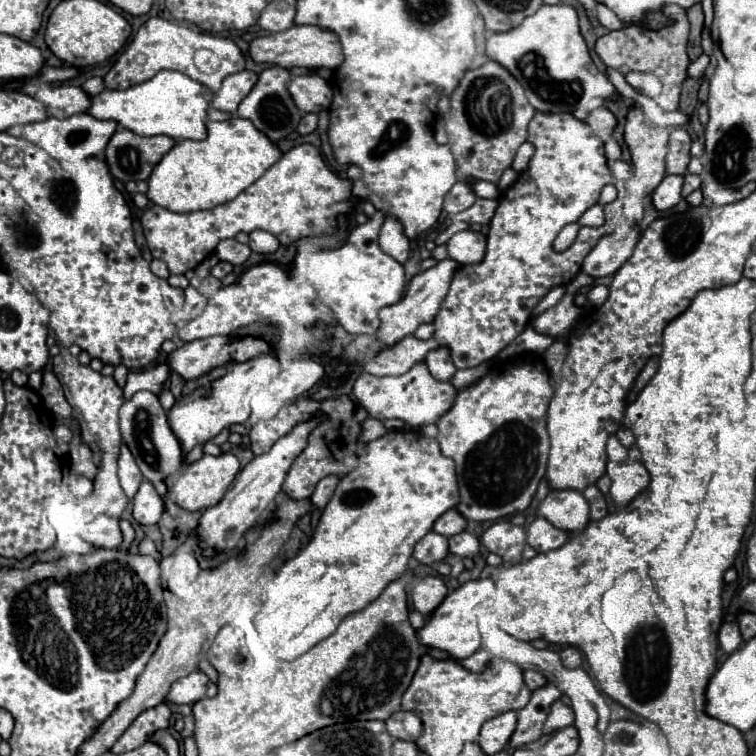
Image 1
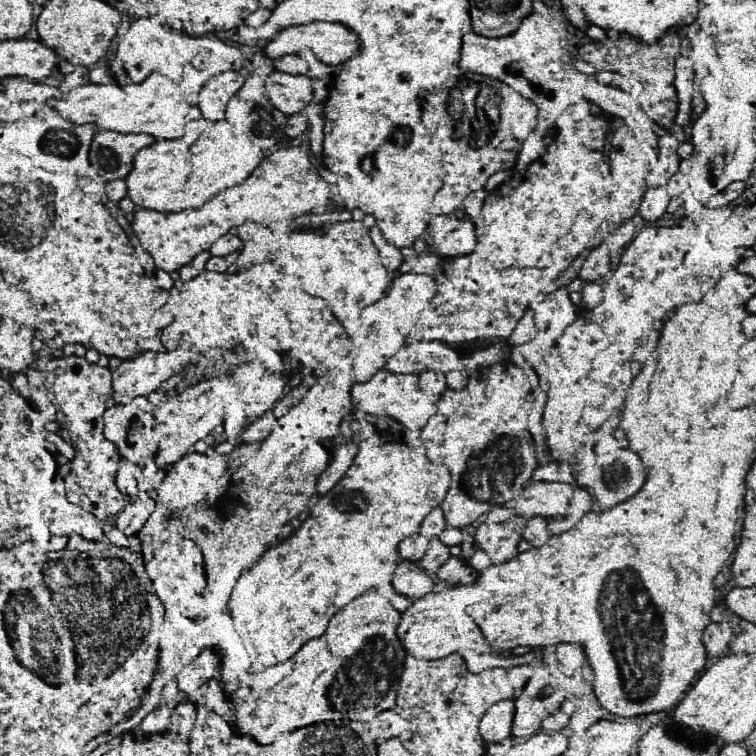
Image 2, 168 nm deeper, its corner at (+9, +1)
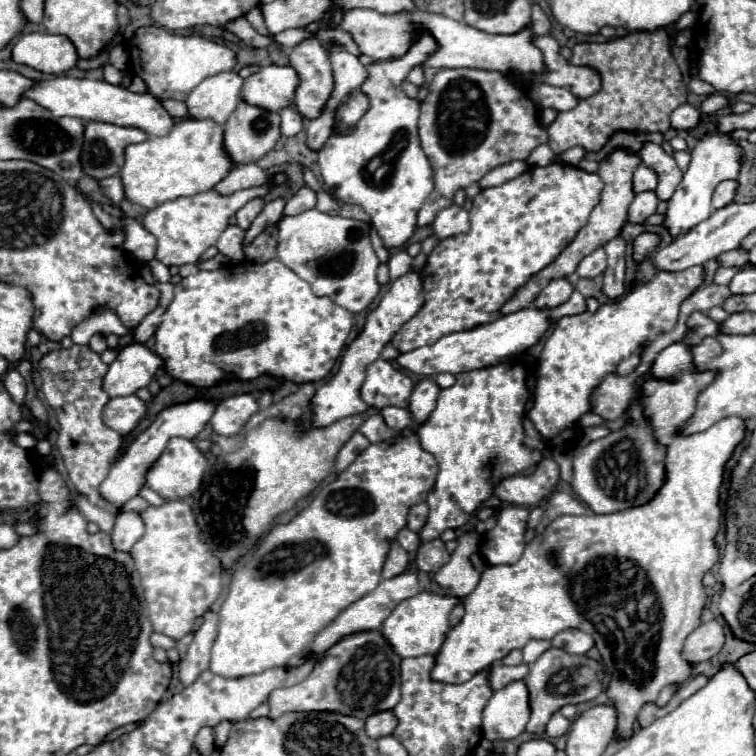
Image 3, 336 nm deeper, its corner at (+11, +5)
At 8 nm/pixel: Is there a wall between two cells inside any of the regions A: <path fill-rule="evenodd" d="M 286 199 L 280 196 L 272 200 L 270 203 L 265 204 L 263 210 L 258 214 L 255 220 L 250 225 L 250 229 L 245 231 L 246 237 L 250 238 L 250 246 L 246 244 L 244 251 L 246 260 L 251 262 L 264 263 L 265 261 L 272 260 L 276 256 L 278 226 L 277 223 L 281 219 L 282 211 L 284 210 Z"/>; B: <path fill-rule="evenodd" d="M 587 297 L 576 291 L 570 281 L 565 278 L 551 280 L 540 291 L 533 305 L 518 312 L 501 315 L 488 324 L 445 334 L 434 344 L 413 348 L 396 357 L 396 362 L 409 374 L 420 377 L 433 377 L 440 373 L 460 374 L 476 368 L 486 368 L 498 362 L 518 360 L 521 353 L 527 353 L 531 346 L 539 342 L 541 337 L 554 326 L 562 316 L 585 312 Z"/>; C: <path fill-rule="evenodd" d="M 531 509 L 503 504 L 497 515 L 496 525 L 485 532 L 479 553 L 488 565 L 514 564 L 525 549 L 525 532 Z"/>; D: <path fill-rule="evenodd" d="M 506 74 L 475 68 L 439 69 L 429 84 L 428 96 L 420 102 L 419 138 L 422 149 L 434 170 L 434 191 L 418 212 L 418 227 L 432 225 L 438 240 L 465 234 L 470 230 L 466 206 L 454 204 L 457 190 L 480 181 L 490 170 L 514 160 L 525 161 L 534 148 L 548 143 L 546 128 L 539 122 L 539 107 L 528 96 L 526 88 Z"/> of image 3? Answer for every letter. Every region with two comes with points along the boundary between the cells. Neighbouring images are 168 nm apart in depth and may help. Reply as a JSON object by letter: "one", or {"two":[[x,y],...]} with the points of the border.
{"A":{"two":[[276,225],[269,225],[250,240]]},"B":{"two":[[574,289],[567,299],[556,307],[542,309],[532,306]]},"C":"one","D":{"two":[[452,202],[433,218],[431,224]]}}

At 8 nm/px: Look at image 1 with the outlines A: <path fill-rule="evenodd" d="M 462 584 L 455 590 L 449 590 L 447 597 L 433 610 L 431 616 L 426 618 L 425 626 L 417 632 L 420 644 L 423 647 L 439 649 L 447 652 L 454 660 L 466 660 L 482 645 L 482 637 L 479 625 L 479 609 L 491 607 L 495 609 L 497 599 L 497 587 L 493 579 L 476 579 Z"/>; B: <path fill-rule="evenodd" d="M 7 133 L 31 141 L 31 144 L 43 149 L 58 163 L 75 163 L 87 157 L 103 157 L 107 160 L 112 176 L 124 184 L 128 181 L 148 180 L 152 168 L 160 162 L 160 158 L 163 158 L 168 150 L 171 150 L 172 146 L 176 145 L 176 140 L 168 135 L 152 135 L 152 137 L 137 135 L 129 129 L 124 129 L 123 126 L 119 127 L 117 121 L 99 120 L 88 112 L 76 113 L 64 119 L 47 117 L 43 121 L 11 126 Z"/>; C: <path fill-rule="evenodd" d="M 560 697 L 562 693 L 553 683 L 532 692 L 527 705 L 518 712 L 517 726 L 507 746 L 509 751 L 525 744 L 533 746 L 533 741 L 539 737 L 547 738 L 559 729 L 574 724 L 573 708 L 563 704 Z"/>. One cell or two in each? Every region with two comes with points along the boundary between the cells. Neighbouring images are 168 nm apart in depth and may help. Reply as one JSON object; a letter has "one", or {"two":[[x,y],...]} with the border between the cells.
{"A":"one","B":{"two":[[118,126],[103,149],[103,156]]},"C":{"two":[[559,700],[556,700],[549,707],[541,728],[543,736]]}}

